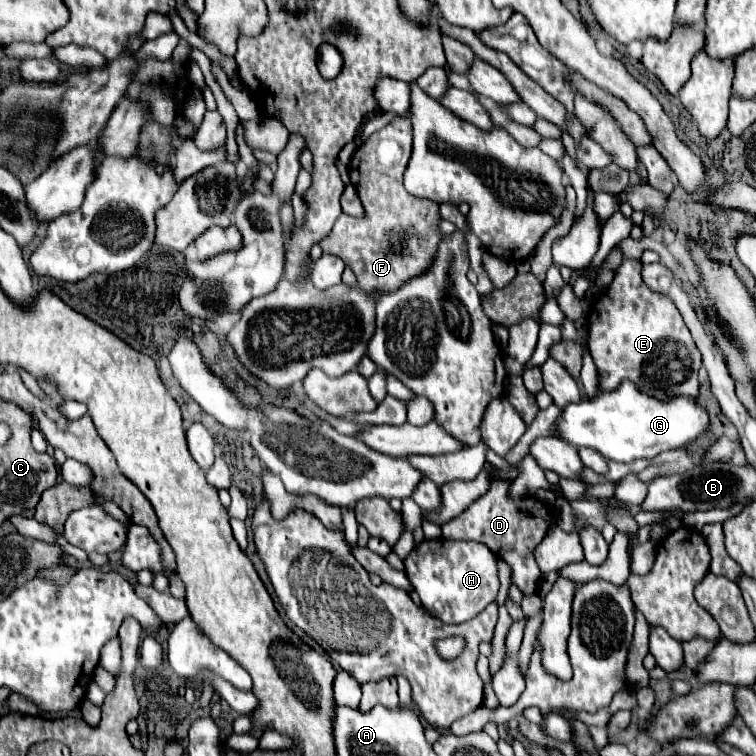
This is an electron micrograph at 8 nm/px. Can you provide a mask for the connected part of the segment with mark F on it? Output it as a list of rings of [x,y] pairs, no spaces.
[[[396,116],[388,126],[384,126],[380,132],[372,134],[352,156],[348,164],[350,180],[354,182],[358,196],[364,204],[366,216],[364,218],[352,218],[342,214],[332,232],[320,240],[320,246],[326,254],[340,256],[348,266],[352,266],[358,286],[366,292],[370,290],[382,290],[390,292],[400,286],[400,282],[406,282],[406,278],[412,278],[414,274],[422,274],[426,266],[430,266],[430,258],[434,254],[434,246],[438,246],[438,238],[442,238],[440,232],[436,232],[436,224],[440,220],[438,216],[438,204],[426,198],[416,198],[406,192],[402,184],[402,174],[406,170],[406,162],[410,158],[412,150],[412,122],[408,116]]]

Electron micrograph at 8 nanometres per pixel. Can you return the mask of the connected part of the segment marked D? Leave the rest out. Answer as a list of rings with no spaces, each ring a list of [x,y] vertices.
[[[484,462],[484,468],[492,476],[490,490],[478,500],[474,500],[460,516],[442,524],[442,534],[448,540],[476,540],[486,544],[500,560],[504,560],[510,566],[512,584],[516,584],[524,596],[532,596],[536,594],[536,586],[542,578],[542,572],[532,552],[538,546],[538,542],[544,538],[544,534],[554,526],[556,522],[554,510],[534,496],[510,498],[508,490],[512,482],[508,478],[500,478],[498,470],[490,462]]]

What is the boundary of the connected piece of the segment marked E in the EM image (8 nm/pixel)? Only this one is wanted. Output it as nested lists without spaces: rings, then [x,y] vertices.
[[[624,260],[612,280],[612,284],[602,292],[588,316],[590,330],[590,354],[600,372],[600,390],[616,390],[622,380],[632,380],[642,386],[644,392],[654,394],[656,398],[670,398],[670,394],[698,396],[700,392],[700,352],[686,328],[678,308],[670,304],[670,298],[652,292],[640,278],[640,260]]]

